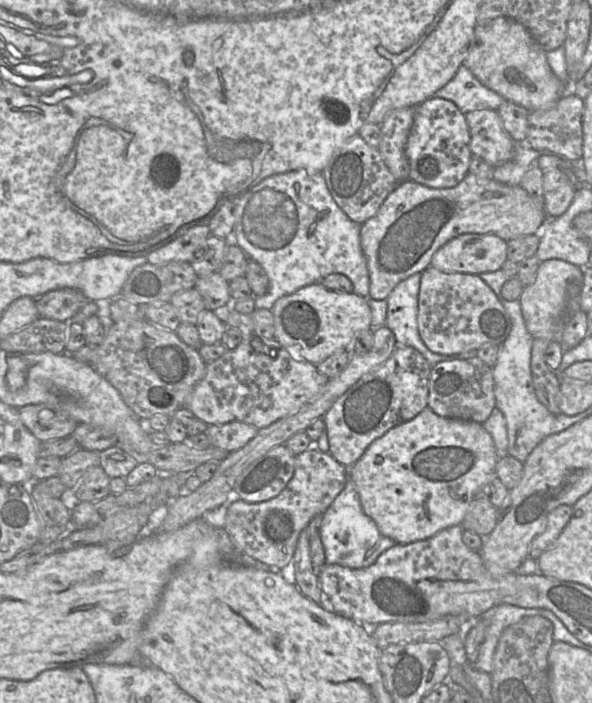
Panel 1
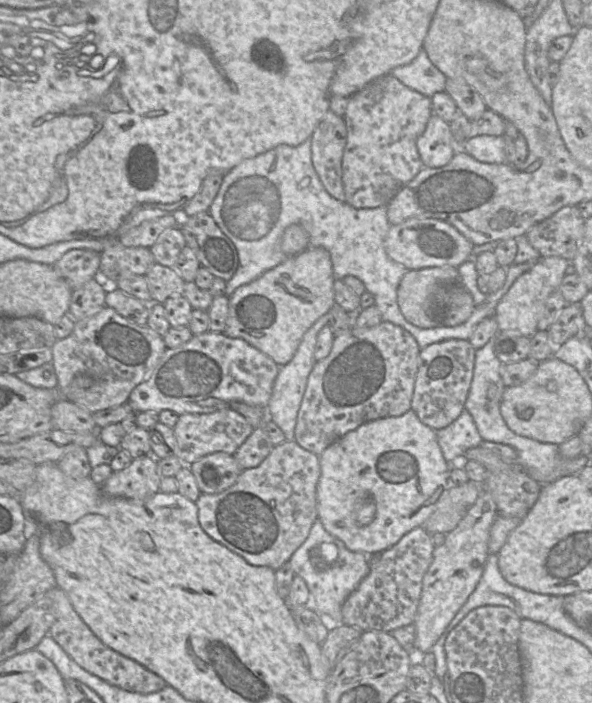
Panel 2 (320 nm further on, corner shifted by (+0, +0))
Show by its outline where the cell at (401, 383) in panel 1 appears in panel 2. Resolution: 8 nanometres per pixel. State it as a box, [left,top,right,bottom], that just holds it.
[295,321,420,456]

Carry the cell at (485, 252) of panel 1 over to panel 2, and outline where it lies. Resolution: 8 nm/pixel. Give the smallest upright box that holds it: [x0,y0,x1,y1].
[385,217,473,270]

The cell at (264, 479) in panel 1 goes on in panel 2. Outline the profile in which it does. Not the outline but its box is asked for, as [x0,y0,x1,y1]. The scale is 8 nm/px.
[189,452,241,494]

